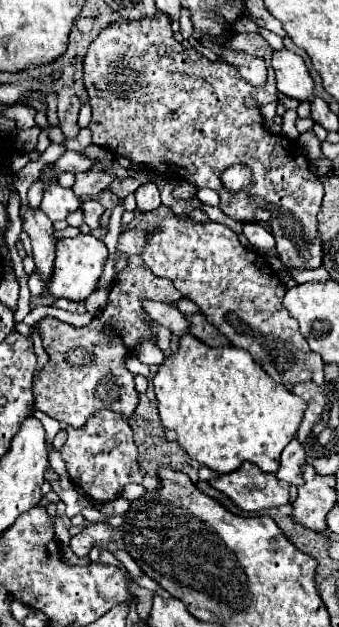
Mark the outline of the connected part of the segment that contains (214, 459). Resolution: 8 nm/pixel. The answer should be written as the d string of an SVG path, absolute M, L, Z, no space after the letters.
M191 333L179 337L179 349L159 365L153 385L163 427L177 433L191 459L221 475L245 461L275 473L281 451L295 437L305 411L305 401L275 383L249 353L201 345Z

